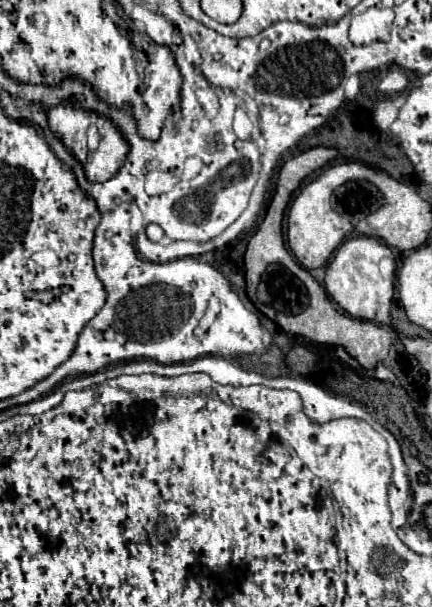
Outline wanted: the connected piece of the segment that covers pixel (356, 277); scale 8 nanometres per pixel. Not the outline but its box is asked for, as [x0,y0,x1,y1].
[324,237,393,323]

